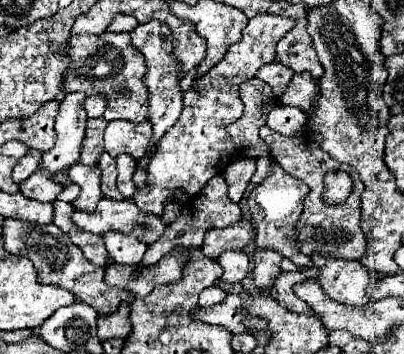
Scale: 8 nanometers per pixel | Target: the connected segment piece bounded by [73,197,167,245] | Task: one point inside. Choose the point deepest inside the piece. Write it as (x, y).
(124, 216)

